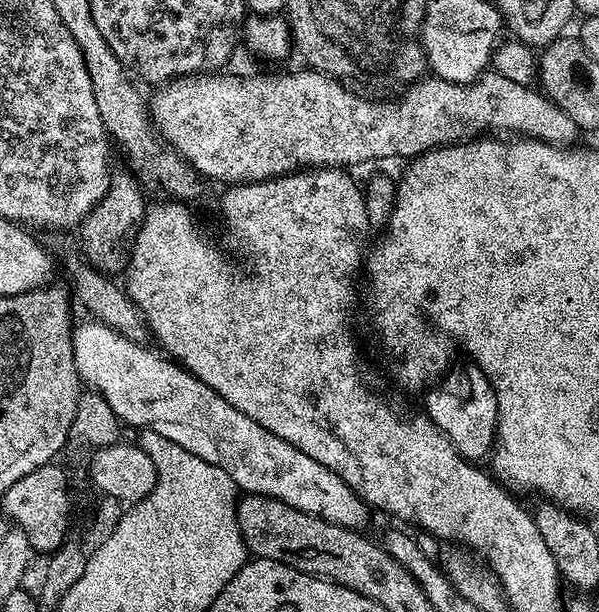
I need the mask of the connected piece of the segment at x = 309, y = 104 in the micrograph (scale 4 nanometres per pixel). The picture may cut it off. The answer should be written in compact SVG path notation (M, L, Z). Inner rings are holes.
M302 70L303 72L283 72L280 76L219 76L223 74L196 74L193 76L178 76L176 80L168 80L166 84L154 89L155 97L150 97L149 111L151 123L155 126L155 131L187 161L193 165L196 172L208 181L220 180L223 186L233 184L252 184L258 180L272 180L275 176L285 176L288 172L298 172L308 168L341 168L350 169L350 164L367 164L370 160L387 160L390 156L407 156L414 158L432 148L446 146L448 144L458 144L470 141L472 138L479 138L487 134L514 134L519 138L530 138L540 140L546 144L557 144L560 146L571 146L576 143L575 135L580 135L581 130L565 114L565 110L558 108L548 96L544 96L542 91L536 90L530 84L512 82L499 72L488 70L477 80L469 84L458 84L449 80L442 80L440 76L431 74L422 80L416 80L414 84L407 85L400 100L395 98L371 98L366 100L363 96L358 96L344 81L336 80L333 76L326 76L323 72L314 70Z

